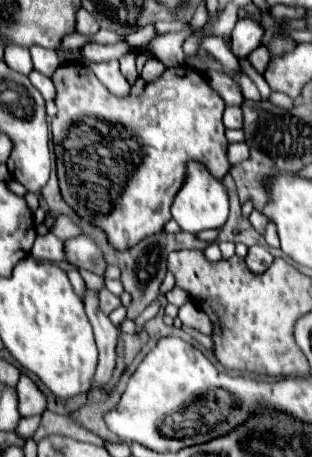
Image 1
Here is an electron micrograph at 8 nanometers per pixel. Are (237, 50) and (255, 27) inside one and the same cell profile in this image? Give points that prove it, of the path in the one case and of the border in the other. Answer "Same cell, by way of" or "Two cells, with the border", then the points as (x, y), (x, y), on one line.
Same cell, by way of (236, 45)

